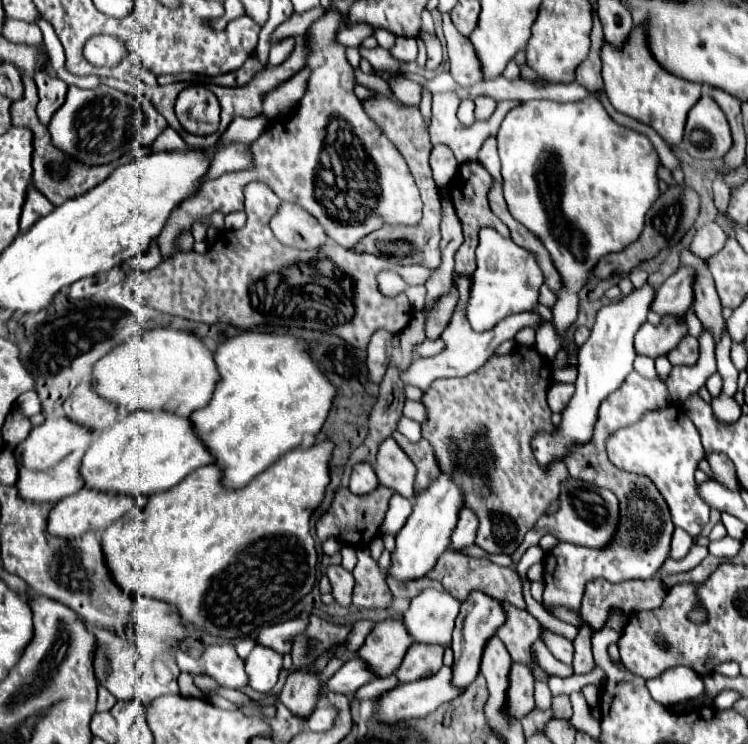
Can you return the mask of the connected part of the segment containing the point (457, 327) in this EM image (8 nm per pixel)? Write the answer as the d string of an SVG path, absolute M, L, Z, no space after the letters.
M455 308L455 314L453 314L453 320L451 324L447 326L445 330L445 348L433 356L433 358L415 358L407 370L401 370L401 380L405 384L411 384L411 386L417 386L421 390L427 390L435 380L439 378L453 378L453 376L465 376L473 370L477 370L479 366L483 366L493 354L495 350L505 342L505 340L513 340L515 334L525 328L525 326L531 326L531 328L537 328L541 324L541 316L537 312L521 312L521 314L515 314L515 316L507 316L505 320L501 320L501 324L493 326L489 332L473 332L463 316L463 310Z

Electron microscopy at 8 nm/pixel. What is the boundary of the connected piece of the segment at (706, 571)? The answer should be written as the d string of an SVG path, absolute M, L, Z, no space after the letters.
M707 556L699 566L695 566L693 570L689 570L689 572L683 572L683 574L675 574L675 576L669 576L669 578L665 578L663 582L665 582L665 586L667 588L671 588L671 586L675 586L675 584L679 584L679 582L703 582L705 578L709 578L709 574L721 564L723 560L721 558L715 558L715 556Z

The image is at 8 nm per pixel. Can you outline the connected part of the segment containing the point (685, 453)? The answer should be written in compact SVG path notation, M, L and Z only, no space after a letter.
M673 404L663 410L653 410L643 416L633 426L617 430L617 434L607 440L609 460L621 470L649 476L655 486L661 490L663 498L669 504L675 526L683 528L693 538L701 534L703 526L709 522L709 506L695 492L695 468L703 458L701 434L695 424L687 418L683 406Z

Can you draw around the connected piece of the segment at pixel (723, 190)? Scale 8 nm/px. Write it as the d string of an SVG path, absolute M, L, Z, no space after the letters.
M715 180L713 182L713 194L715 194L715 206L719 210L727 210L727 204L729 204L729 192L731 188L727 184L723 184L721 180Z

